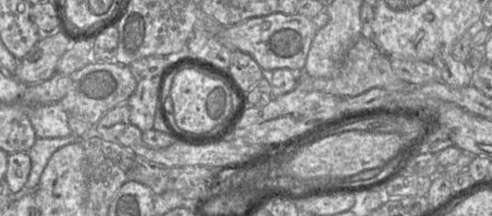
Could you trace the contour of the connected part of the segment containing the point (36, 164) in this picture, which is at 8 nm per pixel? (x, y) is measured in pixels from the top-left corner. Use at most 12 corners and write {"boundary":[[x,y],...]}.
{"boundary":[[37,138],[27,152],[31,170],[22,198],[35,192],[41,174],[53,153],[80,139]]}

